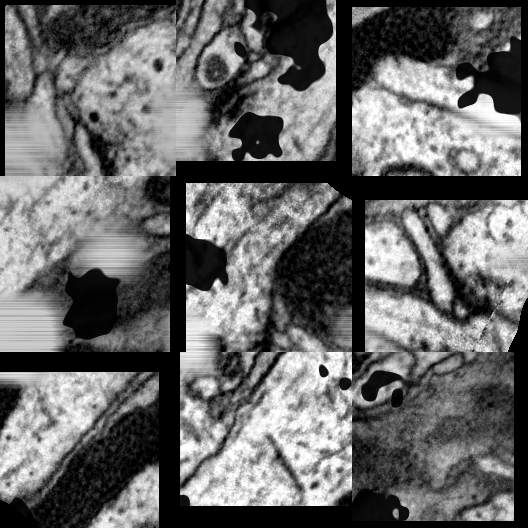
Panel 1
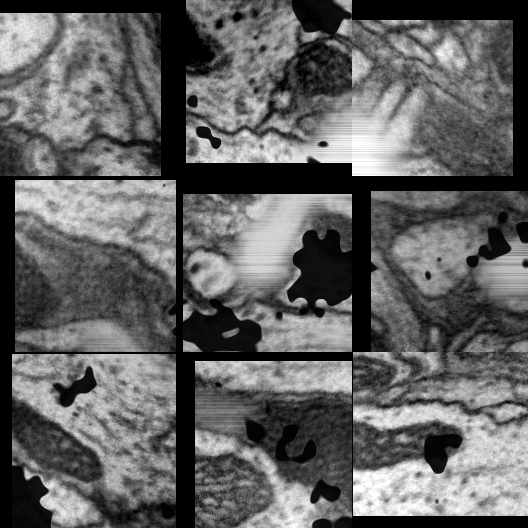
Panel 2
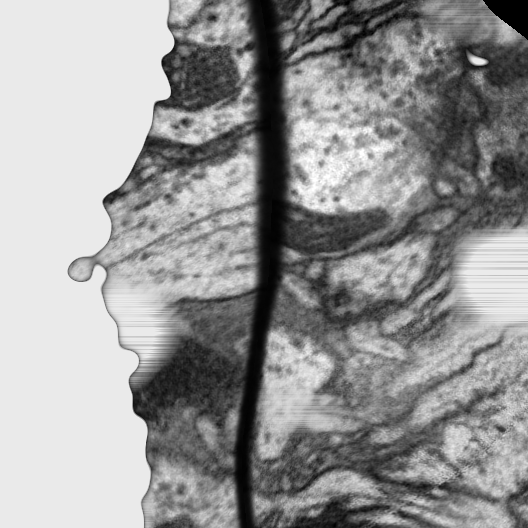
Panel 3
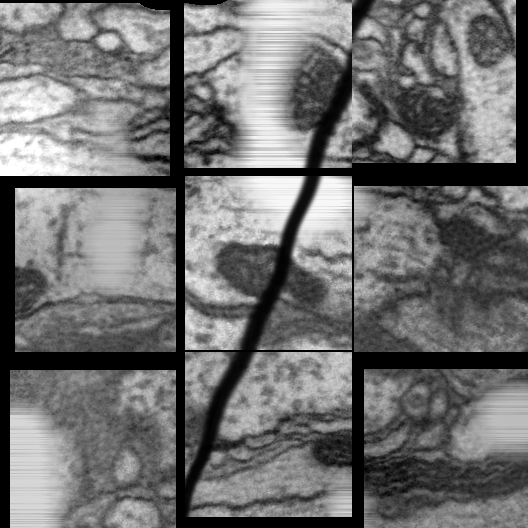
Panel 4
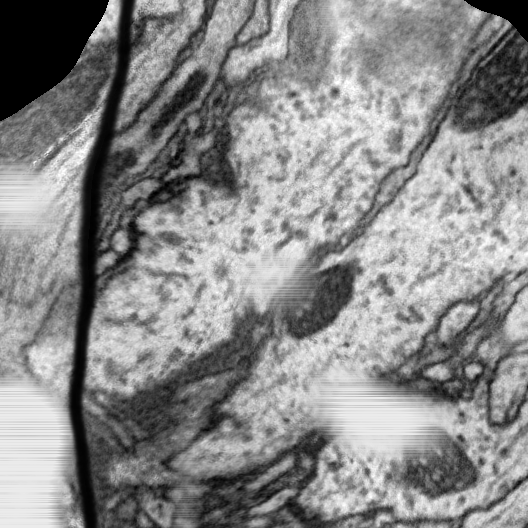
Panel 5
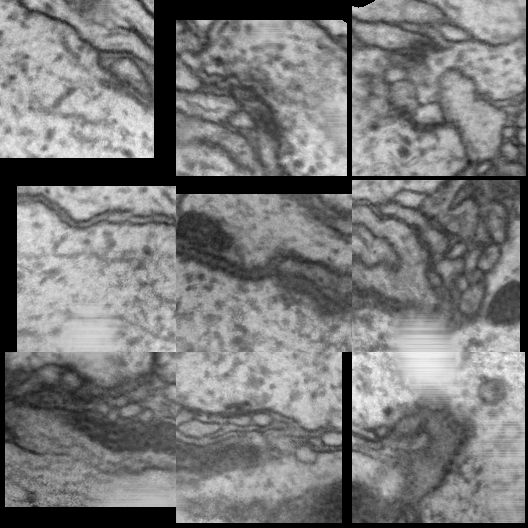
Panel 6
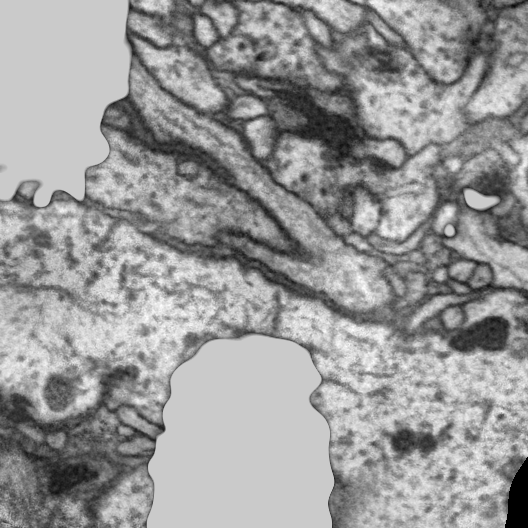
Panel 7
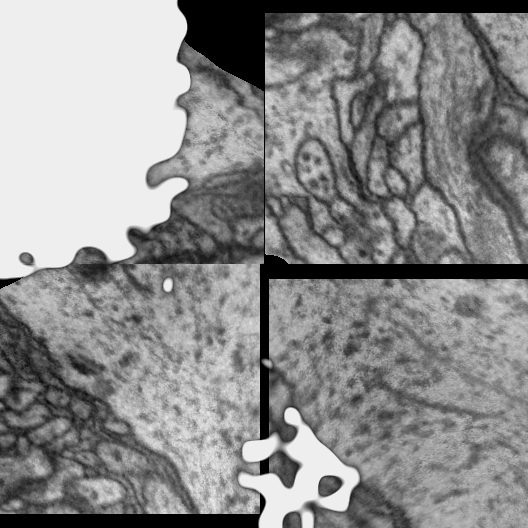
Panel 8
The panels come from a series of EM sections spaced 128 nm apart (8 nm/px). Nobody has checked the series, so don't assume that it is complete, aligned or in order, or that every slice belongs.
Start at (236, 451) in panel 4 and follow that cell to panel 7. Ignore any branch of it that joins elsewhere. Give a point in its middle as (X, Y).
(135, 447)

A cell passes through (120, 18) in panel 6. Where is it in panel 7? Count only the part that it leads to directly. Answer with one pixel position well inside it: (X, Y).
(184, 73)

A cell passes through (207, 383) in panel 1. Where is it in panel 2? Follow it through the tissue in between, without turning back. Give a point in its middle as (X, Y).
(282, 99)

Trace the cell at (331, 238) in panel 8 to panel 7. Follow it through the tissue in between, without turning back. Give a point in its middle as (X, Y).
(316, 28)

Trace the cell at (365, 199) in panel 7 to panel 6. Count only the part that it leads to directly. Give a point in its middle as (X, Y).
(408, 199)

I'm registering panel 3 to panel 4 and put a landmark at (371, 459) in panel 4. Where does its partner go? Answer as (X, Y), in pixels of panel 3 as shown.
(430, 313)

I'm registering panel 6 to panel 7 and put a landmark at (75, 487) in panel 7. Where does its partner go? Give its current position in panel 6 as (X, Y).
(149, 467)

